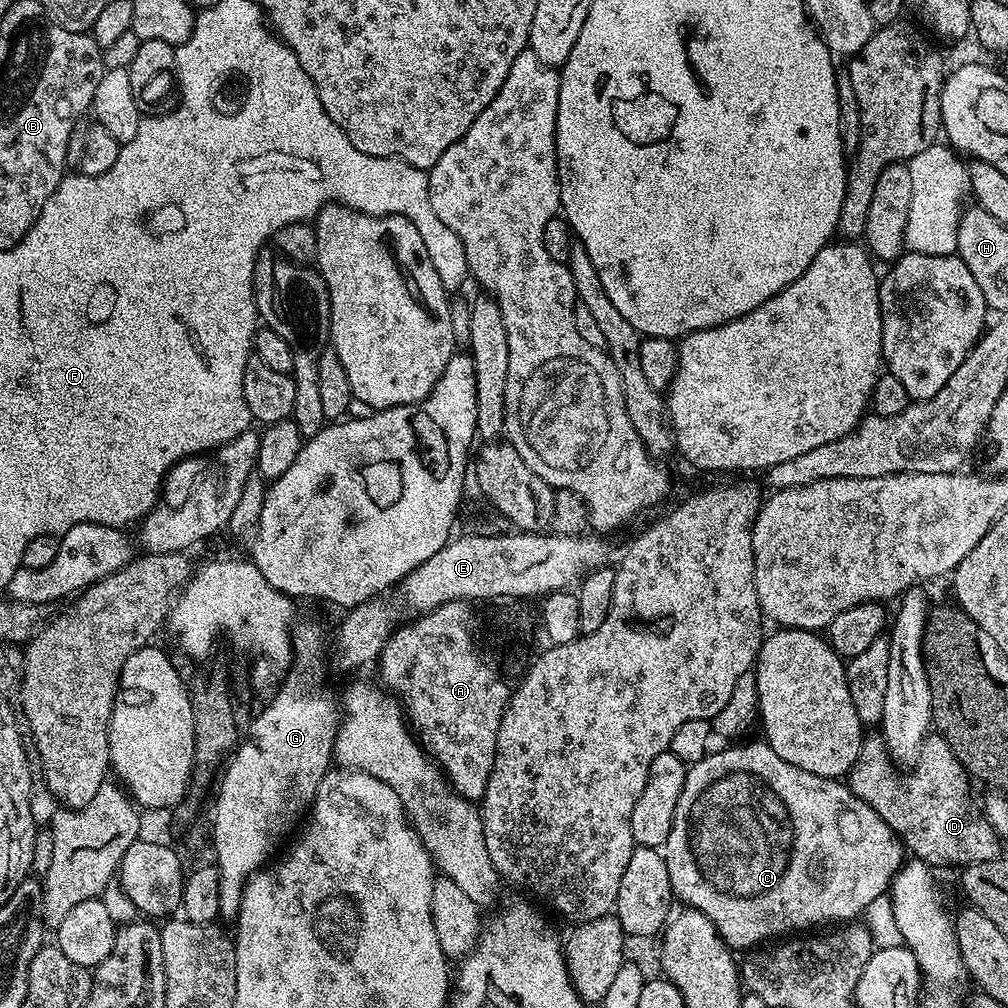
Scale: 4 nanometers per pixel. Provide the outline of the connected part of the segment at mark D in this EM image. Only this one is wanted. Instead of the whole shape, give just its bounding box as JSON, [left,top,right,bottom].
[846,735,1002,869]

